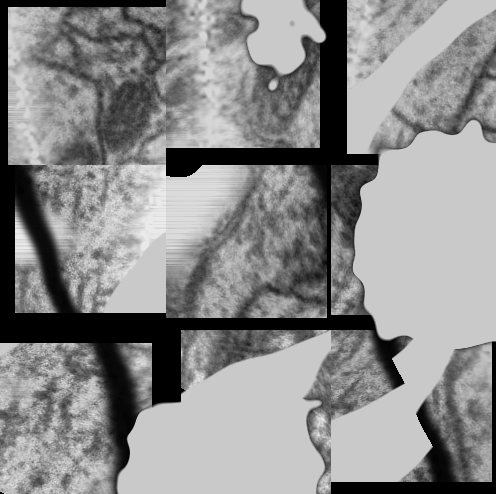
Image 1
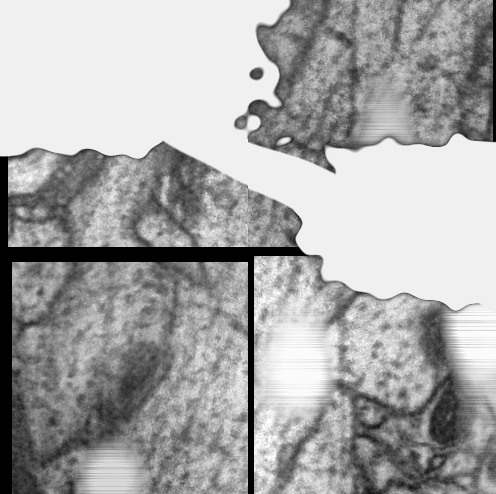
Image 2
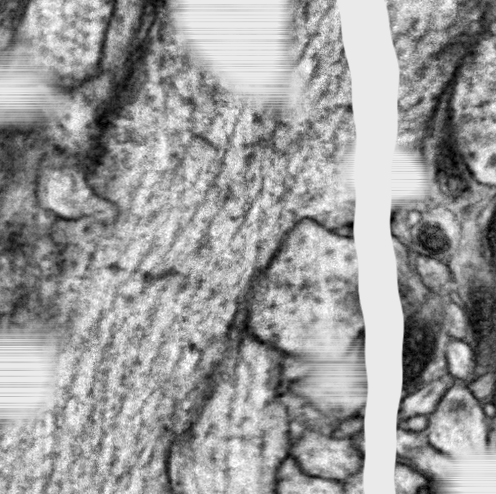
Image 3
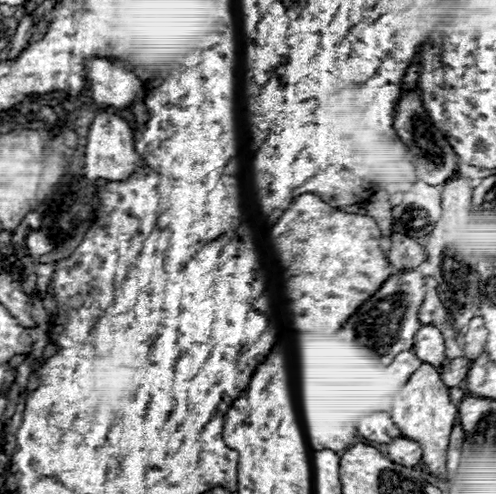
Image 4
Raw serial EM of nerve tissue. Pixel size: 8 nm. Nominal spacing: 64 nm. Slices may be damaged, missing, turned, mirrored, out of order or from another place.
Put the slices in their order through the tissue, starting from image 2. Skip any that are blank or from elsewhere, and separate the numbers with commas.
2, 1, 3, 4

